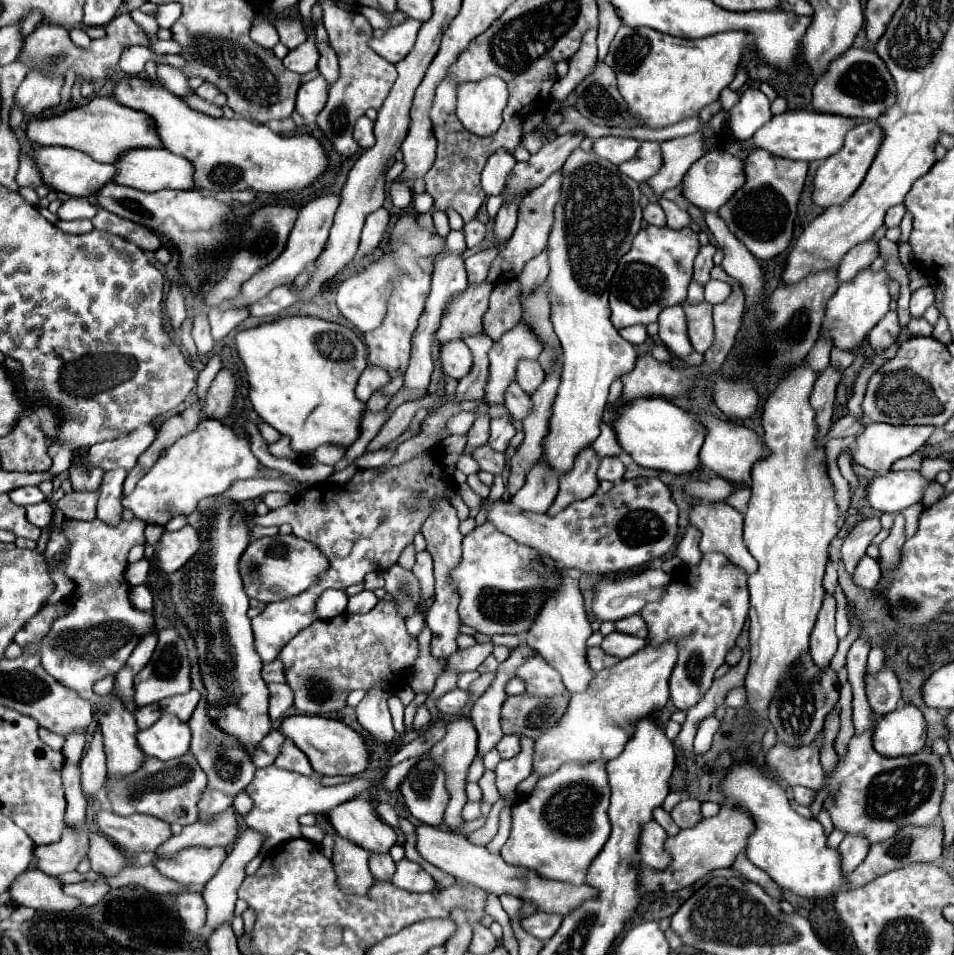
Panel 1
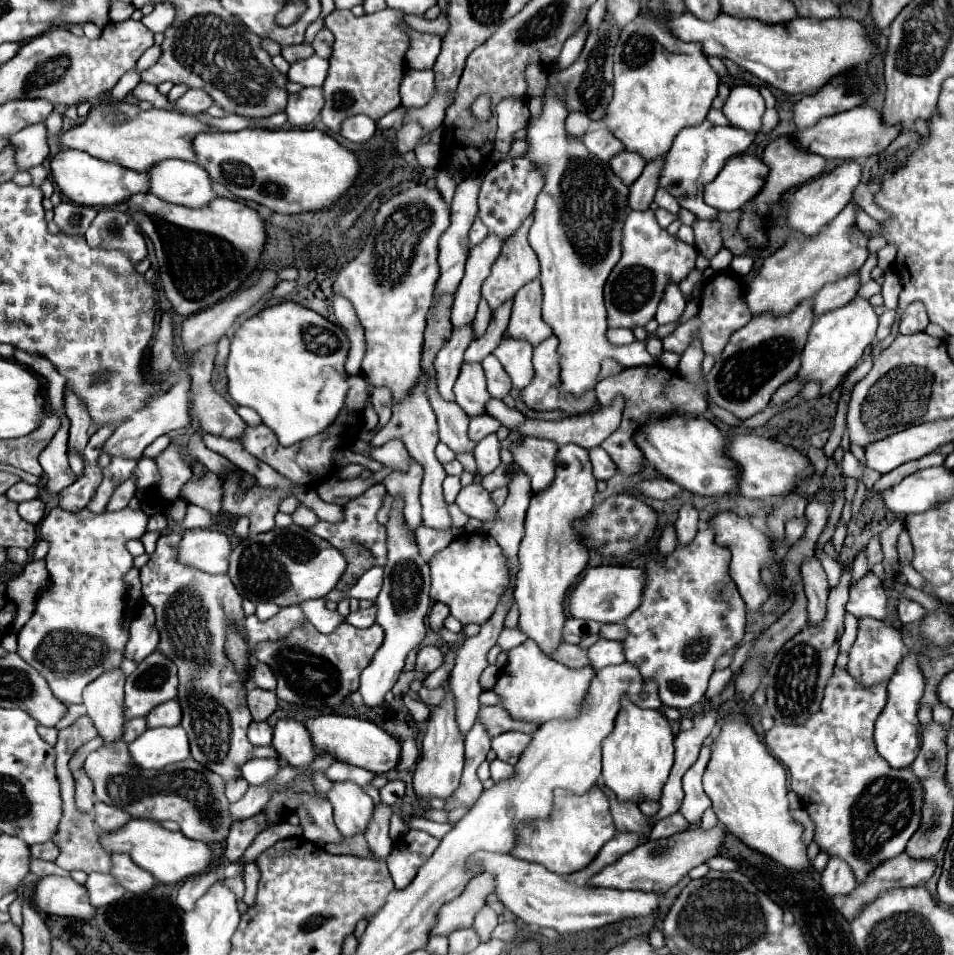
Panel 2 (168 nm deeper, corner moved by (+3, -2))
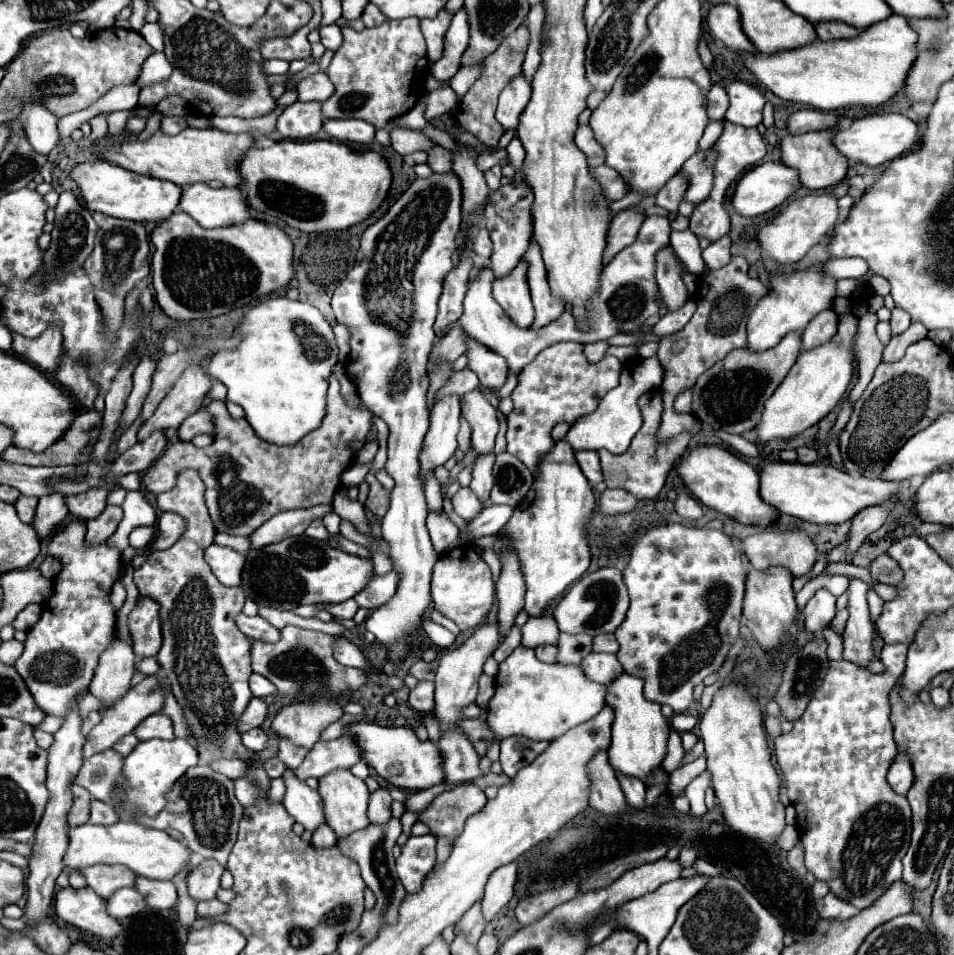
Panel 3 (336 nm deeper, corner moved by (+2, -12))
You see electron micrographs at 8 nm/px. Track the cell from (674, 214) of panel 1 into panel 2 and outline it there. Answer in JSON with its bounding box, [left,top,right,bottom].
[654,187,680,213]

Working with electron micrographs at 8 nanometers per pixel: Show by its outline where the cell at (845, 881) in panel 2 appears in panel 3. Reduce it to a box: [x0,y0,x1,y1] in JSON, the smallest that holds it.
[815,893,859,921]

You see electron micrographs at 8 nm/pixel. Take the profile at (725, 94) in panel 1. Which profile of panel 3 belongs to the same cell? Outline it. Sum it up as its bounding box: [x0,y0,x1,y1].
[707,85,729,121]

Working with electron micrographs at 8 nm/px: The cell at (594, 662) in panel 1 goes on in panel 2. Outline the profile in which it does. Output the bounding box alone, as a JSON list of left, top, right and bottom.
[554,643,590,667]

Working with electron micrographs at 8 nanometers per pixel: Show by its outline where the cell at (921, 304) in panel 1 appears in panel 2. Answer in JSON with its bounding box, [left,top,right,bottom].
[900,303,928,335]

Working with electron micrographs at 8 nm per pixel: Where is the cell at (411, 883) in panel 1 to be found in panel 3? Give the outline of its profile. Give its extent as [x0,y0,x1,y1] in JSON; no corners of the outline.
[397,835,435,893]

